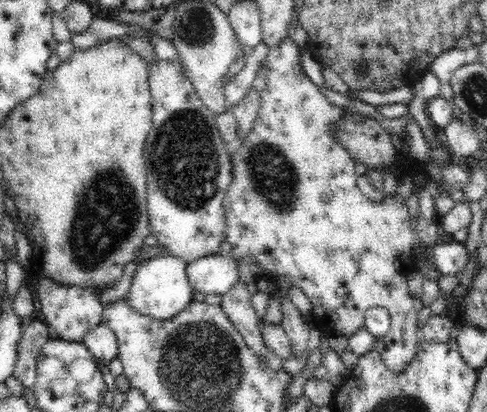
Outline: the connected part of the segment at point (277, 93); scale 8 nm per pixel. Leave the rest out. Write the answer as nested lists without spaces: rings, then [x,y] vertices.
[[[288,36],[279,46],[272,47],[267,55],[266,64],[266,87],[261,92],[261,105],[259,106],[258,114],[254,119],[252,128],[247,132],[246,136],[241,140],[241,144],[236,148],[234,154],[231,156],[232,163],[232,183],[230,188],[226,190],[226,194],[223,200],[223,207],[225,212],[225,229],[222,242],[220,245],[219,253],[226,258],[230,257],[235,261],[249,256],[255,260],[255,263],[261,267],[262,276],[267,272],[274,282],[282,276],[289,277],[291,286],[295,286],[304,292],[310,299],[309,310],[307,313],[308,322],[323,332],[339,332],[344,336],[350,337],[362,326],[365,326],[365,312],[372,307],[382,307],[388,310],[388,314],[391,318],[391,326],[386,334],[376,339],[374,344],[374,350],[378,352],[382,358],[382,362],[389,368],[390,372],[400,372],[406,368],[406,365],[412,360],[412,357],[416,354],[417,344],[421,339],[421,332],[418,331],[416,324],[416,316],[420,309],[424,307],[420,298],[416,299],[410,294],[408,286],[408,275],[416,270],[416,257],[415,249],[416,242],[422,242],[422,244],[431,247],[435,243],[443,242],[443,238],[438,234],[438,227],[436,223],[430,221],[430,219],[424,218],[423,215],[419,215],[416,221],[410,219],[410,208],[404,202],[404,198],[400,194],[394,194],[394,196],[388,196],[386,202],[374,202],[370,201],[358,188],[356,184],[356,173],[354,164],[356,161],[349,155],[349,152],[340,146],[334,139],[331,133],[331,126],[341,119],[341,116],[345,111],[330,103],[324,94],[320,92],[319,87],[312,82],[312,80],[306,75],[300,59],[303,52]]]

